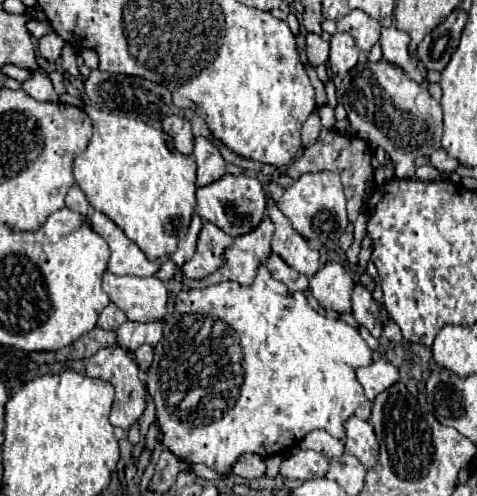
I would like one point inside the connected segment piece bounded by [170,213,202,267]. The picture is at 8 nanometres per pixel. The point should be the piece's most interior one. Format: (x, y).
(186, 247)

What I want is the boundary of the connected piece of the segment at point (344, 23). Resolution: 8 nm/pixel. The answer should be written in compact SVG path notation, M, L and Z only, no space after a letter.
M360 9L350 11L346 17L342 17L336 23L336 27L338 27L338 31L350 33L356 39L356 45L366 53L380 39L380 31L382 31L382 25L376 19L372 19L370 15L366 15L364 11L360 11Z

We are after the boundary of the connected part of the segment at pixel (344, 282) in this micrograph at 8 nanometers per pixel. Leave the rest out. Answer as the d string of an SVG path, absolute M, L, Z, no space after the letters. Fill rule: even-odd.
M326 263L314 277L310 277L310 291L326 311L350 313L352 289L354 281L340 263Z

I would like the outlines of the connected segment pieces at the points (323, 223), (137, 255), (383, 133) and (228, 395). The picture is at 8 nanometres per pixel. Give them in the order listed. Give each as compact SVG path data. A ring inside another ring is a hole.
M318 171L318 173L306 173L294 185L290 185L282 199L278 201L278 209L290 219L292 227L304 237L304 239L318 239L322 243L336 241L348 225L346 219L346 199L340 185L340 175L332 171Z
M92 211L88 215L94 231L98 231L110 245L110 261L108 261L108 271L114 273L114 275L136 275L136 277L150 277L154 275L160 265L166 261L166 257L160 257L160 259L154 259L150 261L142 251L140 247L130 241L122 229L116 227L116 223L106 217L104 213L98 213L98 211Z
M386 59L378 63L358 63L340 83L338 103L344 105L348 121L354 133L370 147L382 147L392 163L394 173L400 179L414 177L414 161L420 155L430 155L442 149L442 107L430 97L430 93L408 79L404 71Z
M260 263L258 267L258 275L254 279L252 285L244 287L236 281L222 281L204 289L182 289L176 295L174 301L174 311L166 317L166 327L164 327L164 337L162 343L158 343L158 347L154 347L154 361L152 367L148 369L148 391L156 403L156 413L158 413L158 423L160 423L160 433L162 433L162 443L180 459L184 461L192 461L192 463L204 463L210 469L216 469L218 473L228 473L232 469L232 465L236 463L238 457L246 455L246 453L254 453L260 457L270 457L270 455L286 455L290 449L298 447L298 443L314 429L324 429L330 435L334 435L336 439L344 439L344 423L348 421L348 417L356 415L364 421L370 419L370 411L372 411L372 403L366 399L362 385L356 379L356 369L358 367L366 367L372 363L372 351L370 347L364 343L364 339L360 337L358 329L346 325L342 319L330 319L326 315L320 315L318 311L314 311L310 307L310 303L306 301L304 293L298 291L294 295L288 297L288 287L282 281L276 281L270 271L266 269L264 263ZM170 387L200 387L204 389L204 397L200 397L198 403L194 403L194 407L190 409L170 409L166 405L166 399L170 395Z

